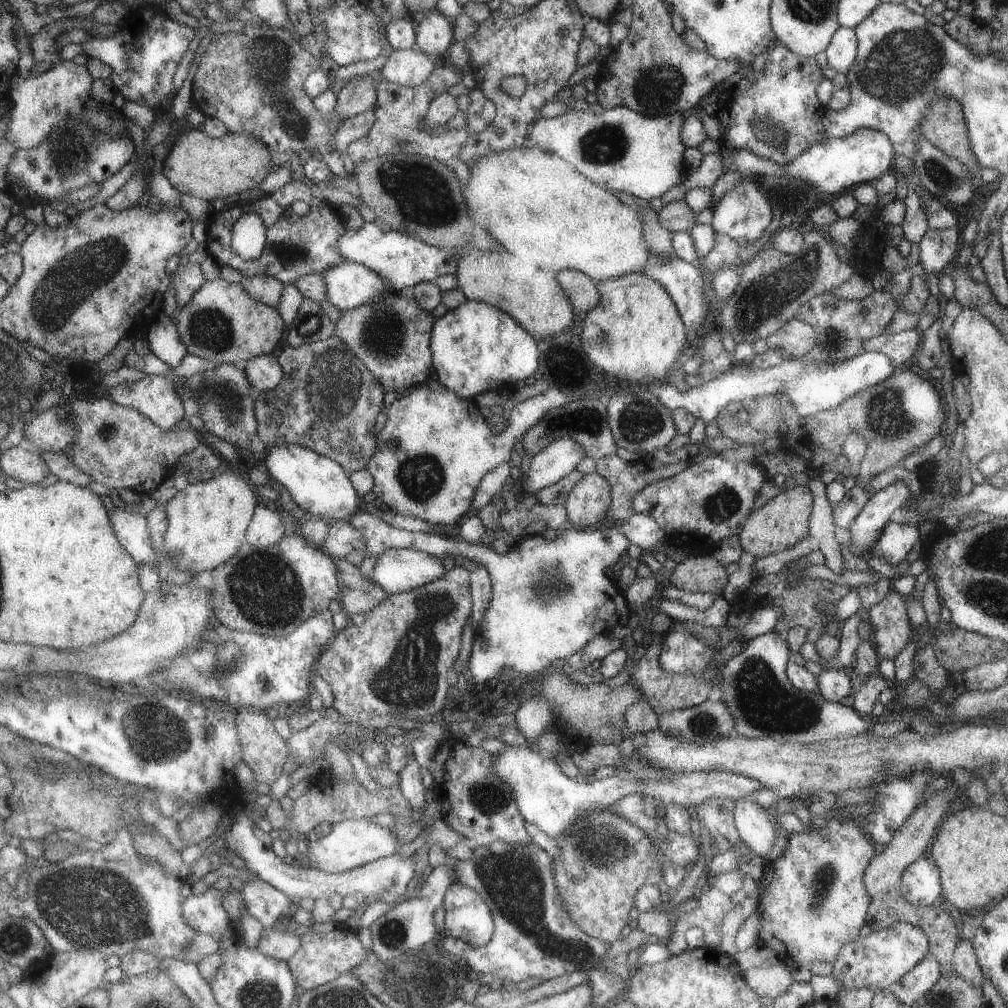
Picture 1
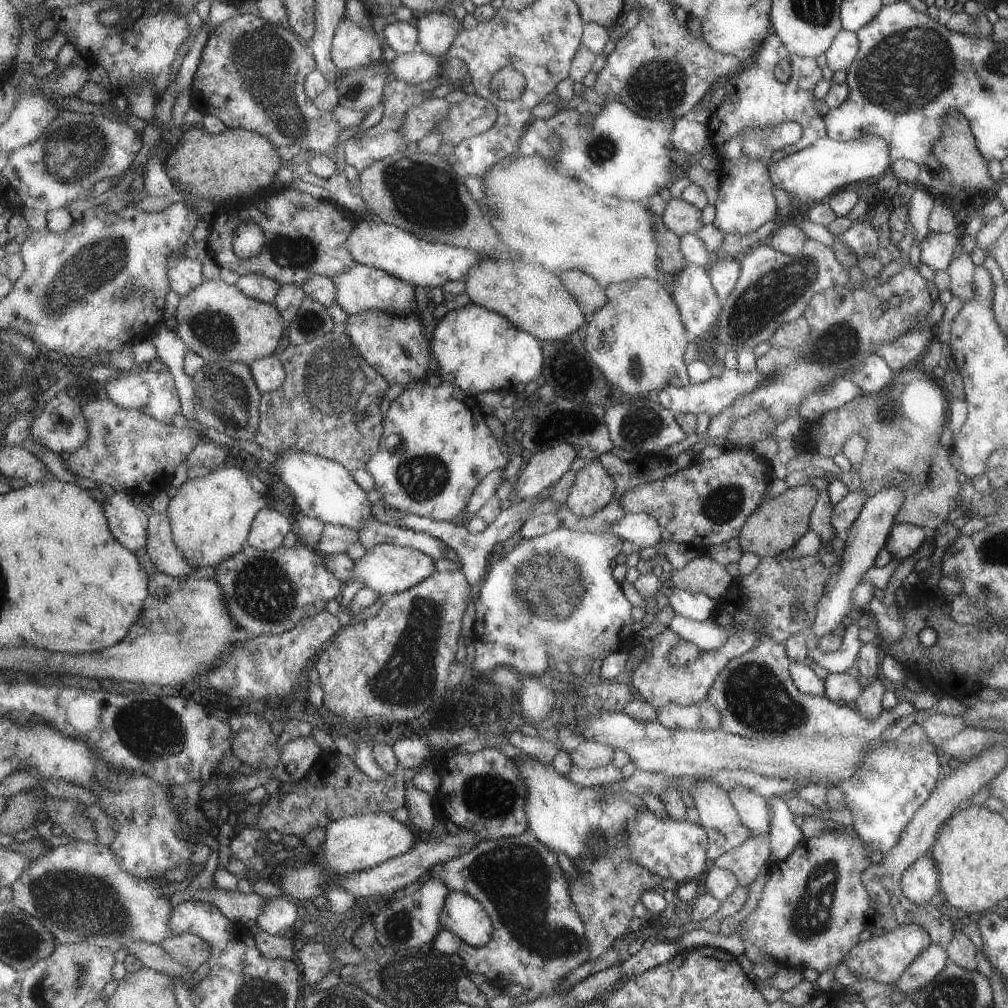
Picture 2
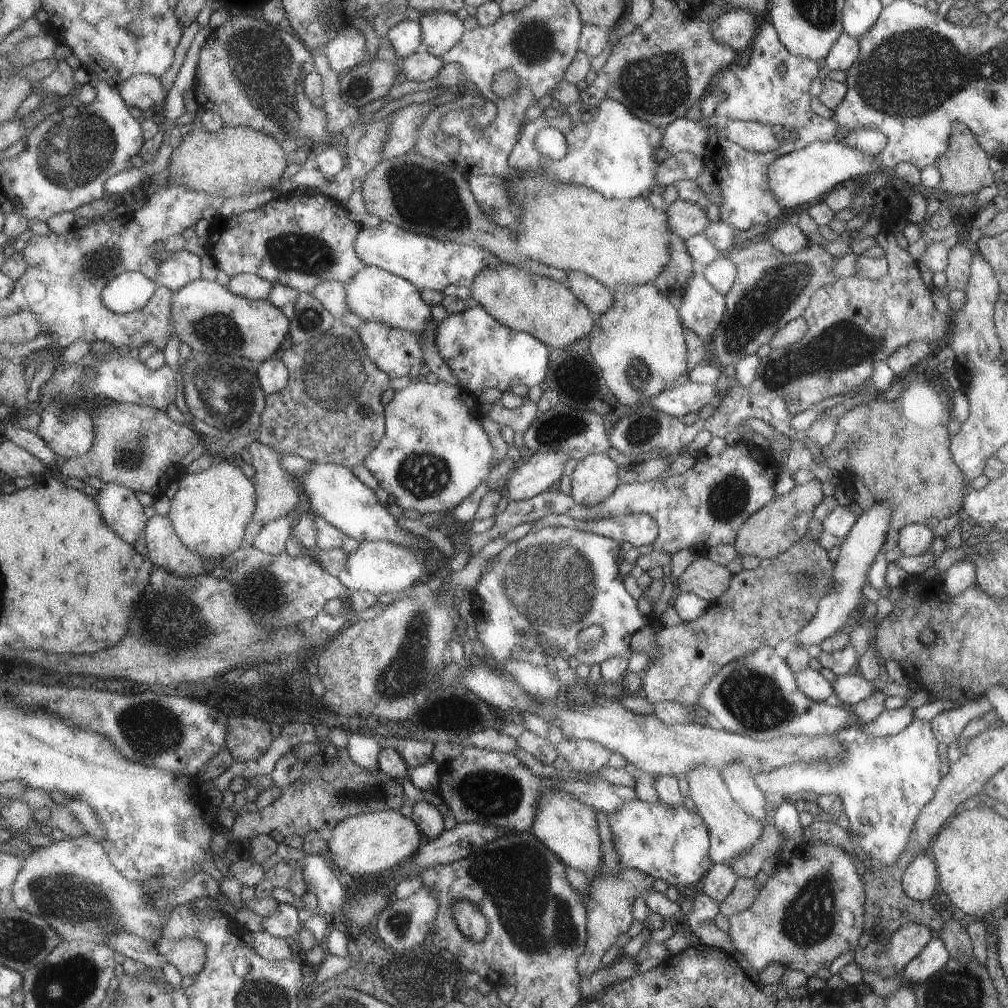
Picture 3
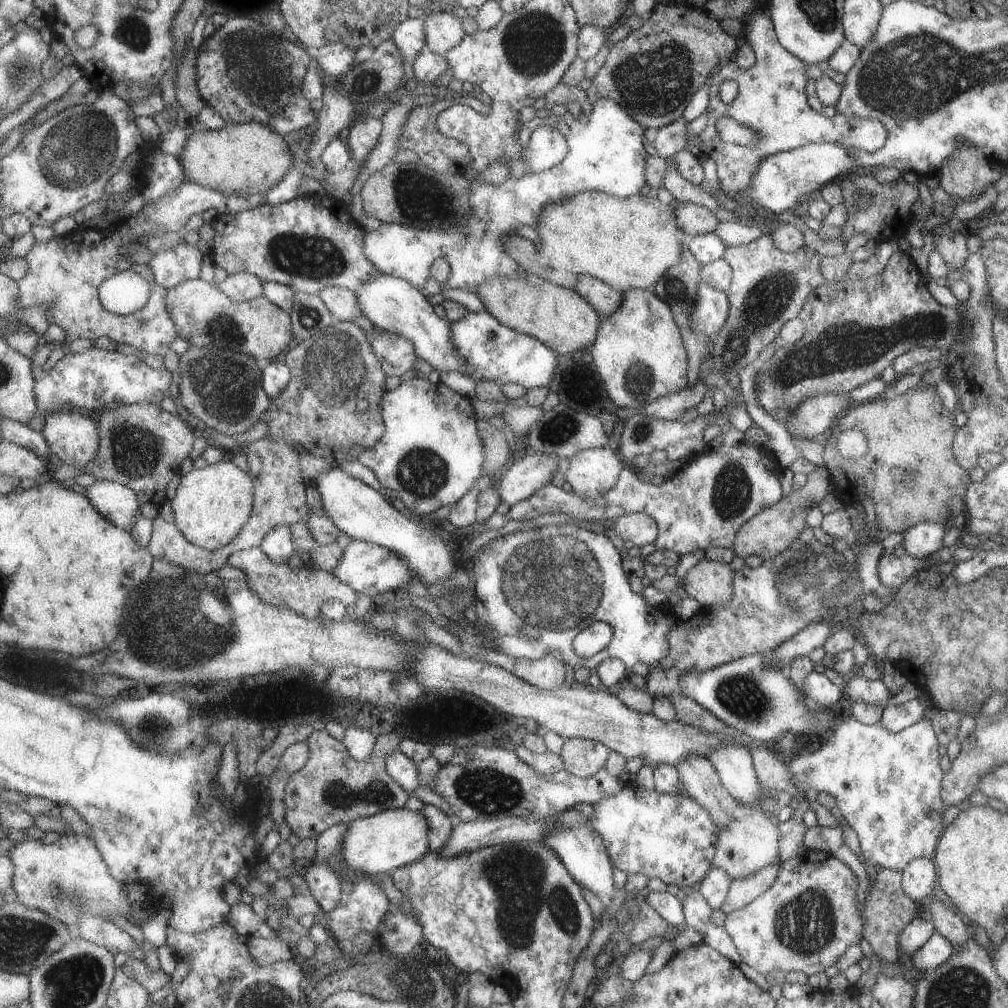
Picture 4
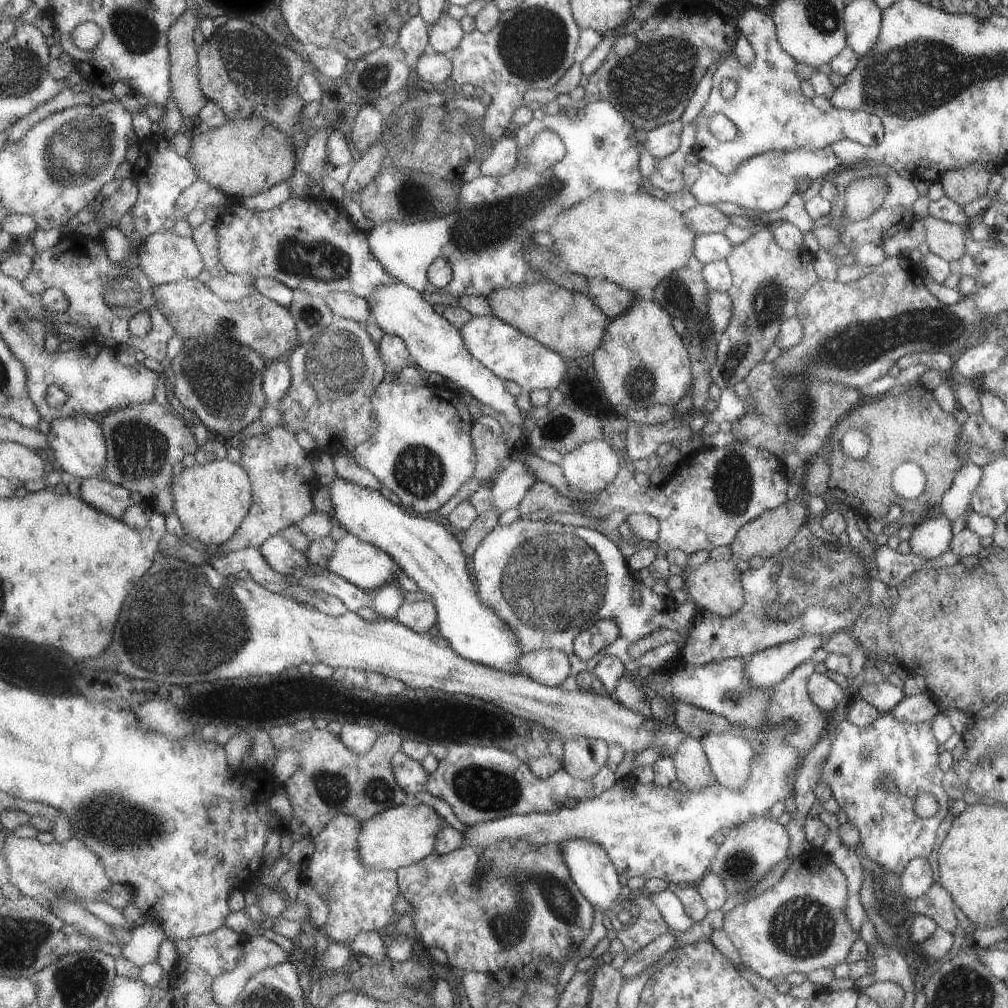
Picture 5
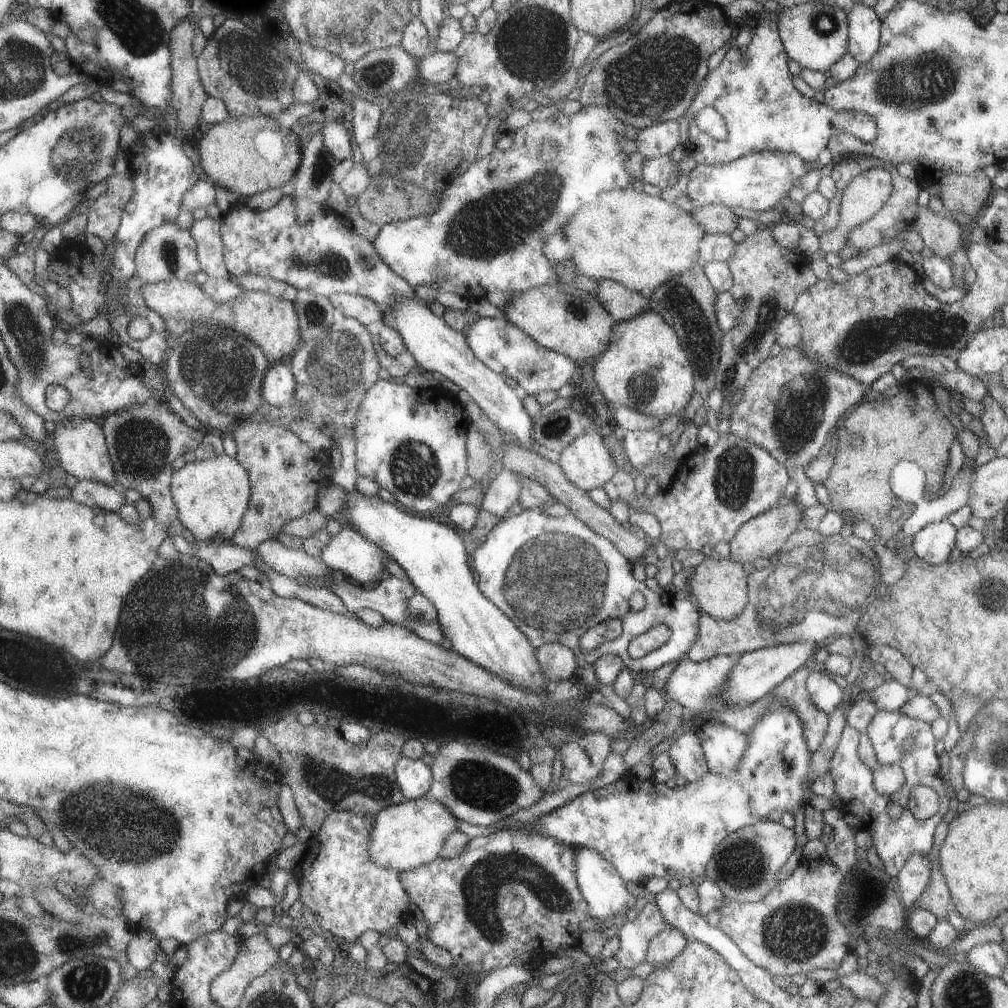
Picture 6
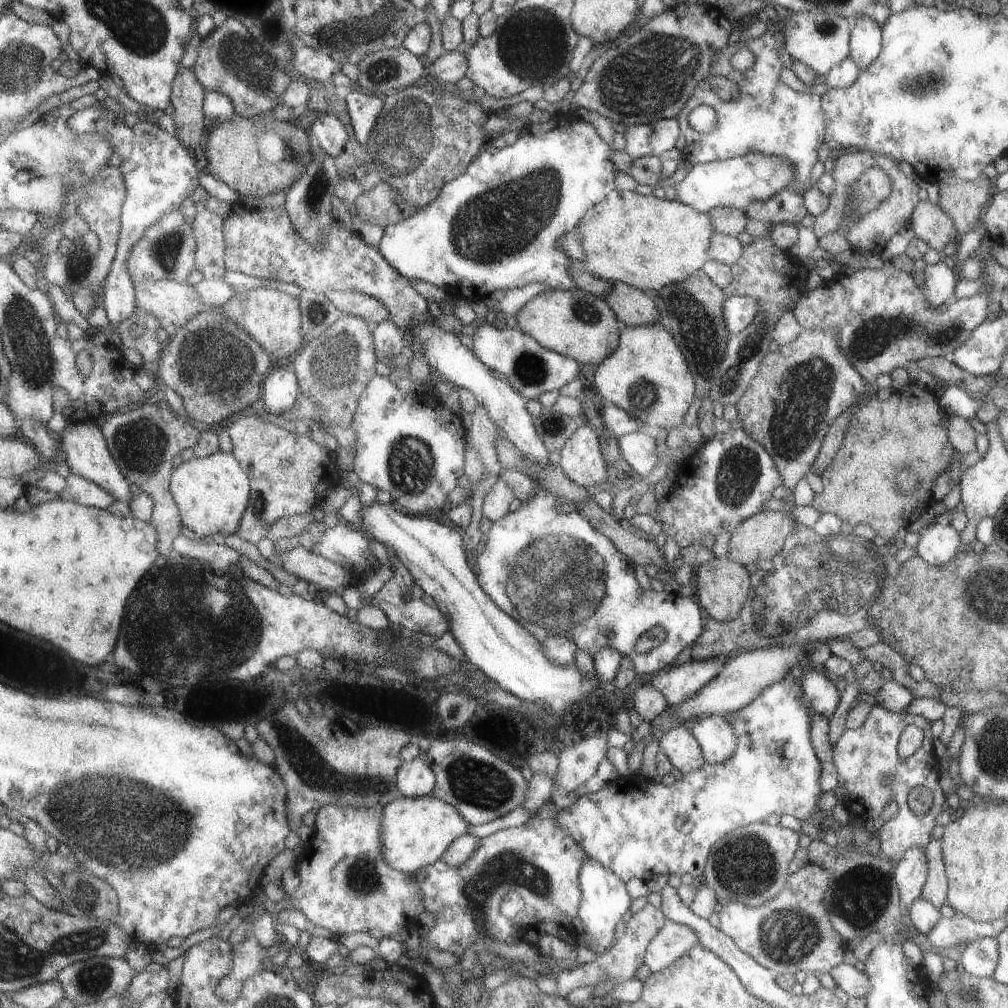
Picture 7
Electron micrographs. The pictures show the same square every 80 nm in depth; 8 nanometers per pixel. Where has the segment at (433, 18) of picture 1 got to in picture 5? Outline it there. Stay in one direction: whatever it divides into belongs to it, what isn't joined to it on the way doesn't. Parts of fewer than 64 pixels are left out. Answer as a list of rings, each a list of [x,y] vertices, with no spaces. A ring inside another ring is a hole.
[[[445,12],[430,28],[429,51],[450,53],[463,40],[465,33],[461,21]]]

